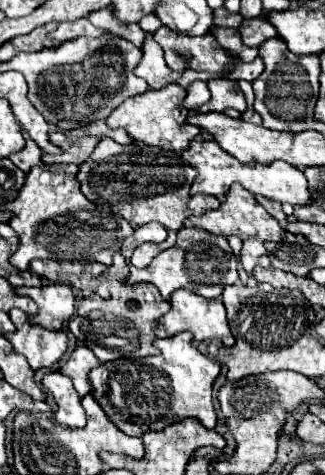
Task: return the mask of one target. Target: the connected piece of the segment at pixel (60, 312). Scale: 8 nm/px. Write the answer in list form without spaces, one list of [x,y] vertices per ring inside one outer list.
[[[50,284],[44,288],[16,288],[16,294],[28,296],[38,306],[38,316],[30,316],[30,322],[46,330],[62,330],[64,322],[74,314],[74,294],[70,286]]]

